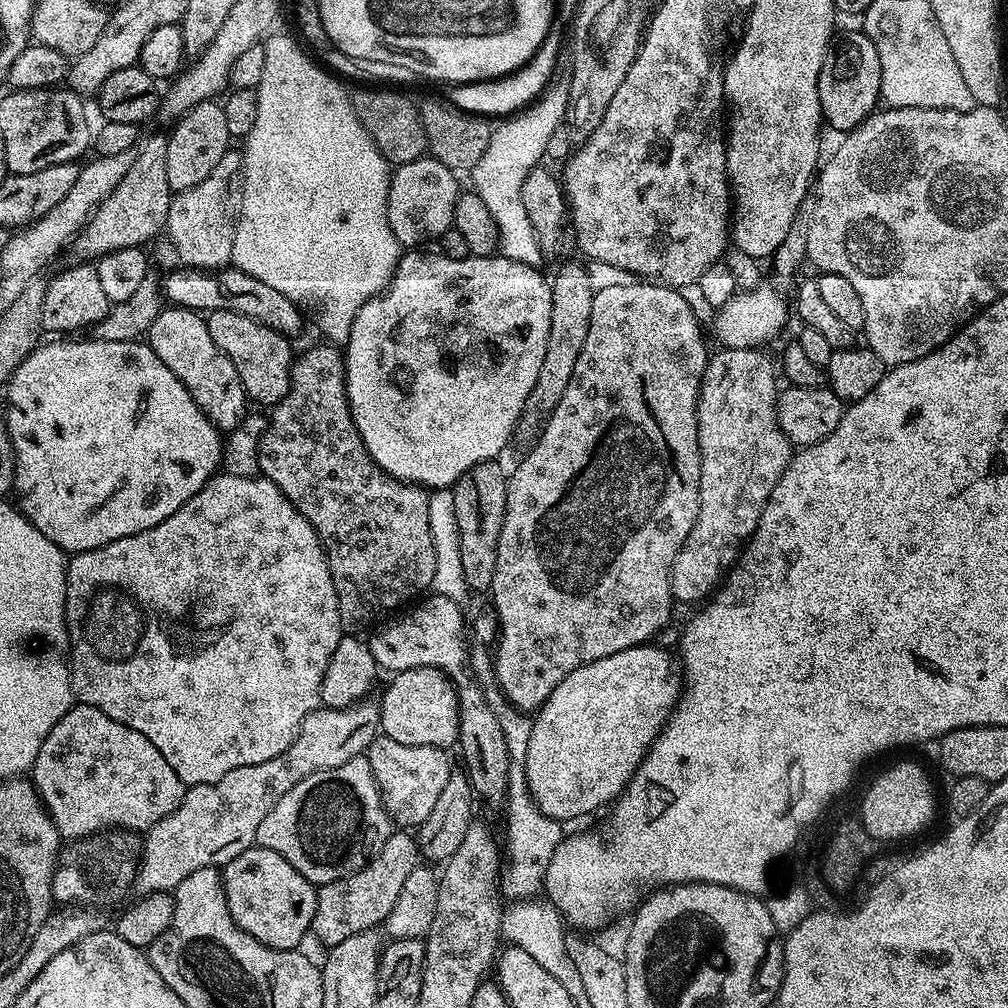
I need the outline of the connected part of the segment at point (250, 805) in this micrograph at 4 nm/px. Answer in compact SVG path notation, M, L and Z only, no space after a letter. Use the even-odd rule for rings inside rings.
M375 699L361 700L359 704L349 708L325 708L317 706L302 722L300 733L295 742L278 758L270 758L267 762L257 762L254 766L238 766L238 770L230 770L218 782L194 784L185 791L180 804L166 818L158 821L153 828L147 829L142 840L140 862L136 873L135 891L140 894L150 892L172 892L182 882L182 878L190 878L194 870L203 868L219 869L229 864L238 854L256 844L256 831L262 826L262 818L270 814L270 810L302 778L315 772L330 770L334 766L342 766L355 756L367 753L368 747L380 732L380 706Z

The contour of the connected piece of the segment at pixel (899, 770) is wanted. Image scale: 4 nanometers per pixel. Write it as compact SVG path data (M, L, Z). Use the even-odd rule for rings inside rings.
M896 764L888 768L868 788L860 804L862 827L878 842L904 840L916 836L932 820L936 800L932 797L932 784L916 764Z

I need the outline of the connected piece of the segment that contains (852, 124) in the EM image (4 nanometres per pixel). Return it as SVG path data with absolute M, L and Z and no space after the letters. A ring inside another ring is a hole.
M863 31L844 32L833 39L818 74L818 102L823 123L834 131L849 133L877 111L880 99L878 50Z

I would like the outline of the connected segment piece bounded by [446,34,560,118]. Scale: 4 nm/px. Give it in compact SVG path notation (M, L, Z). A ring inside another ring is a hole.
M550 34L538 46L527 64L510 74L496 80L475 80L469 84L453 84L447 89L447 99L452 107L472 112L475 116L485 118L507 118L531 105L553 83L552 75L556 72L556 63L560 60L560 40L556 34Z

